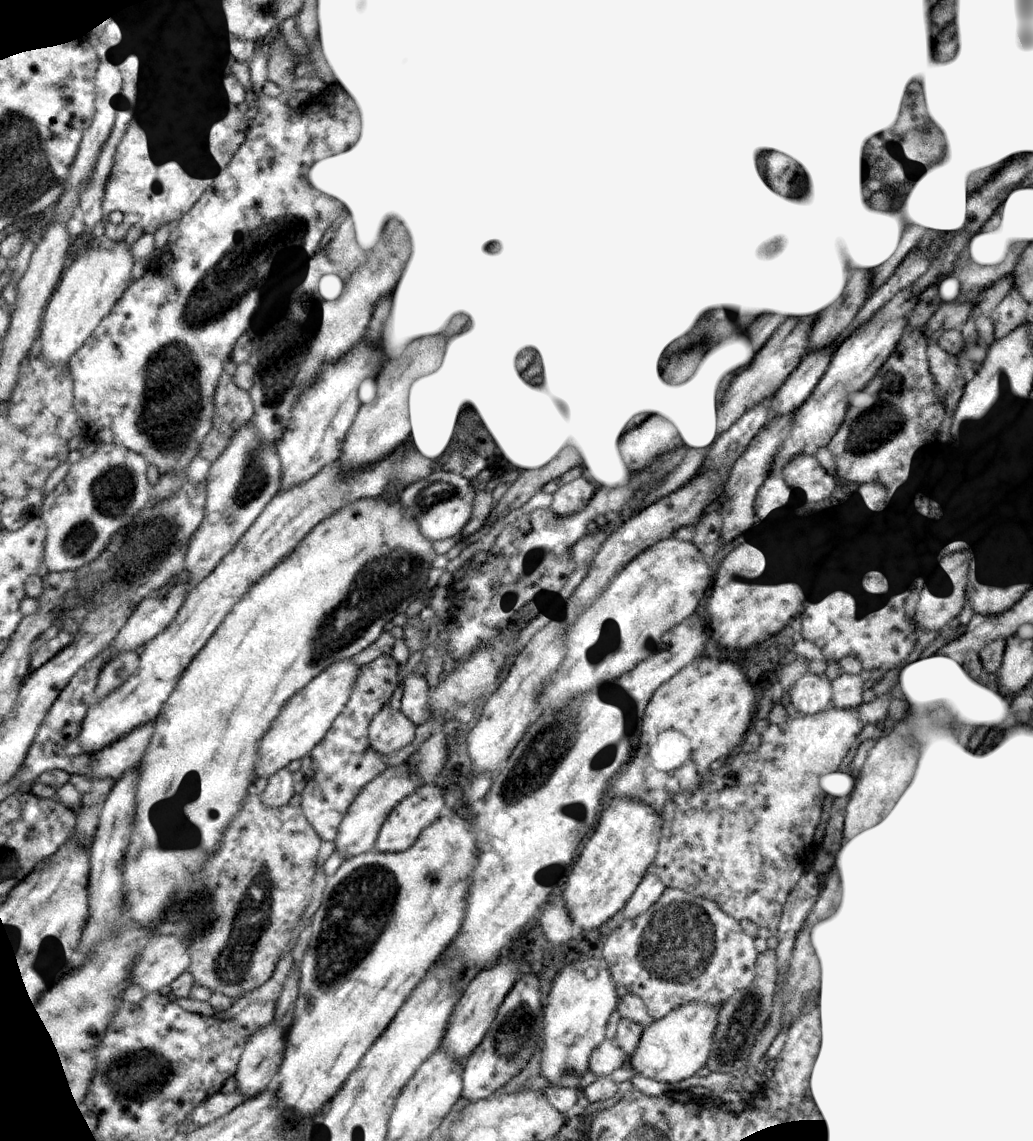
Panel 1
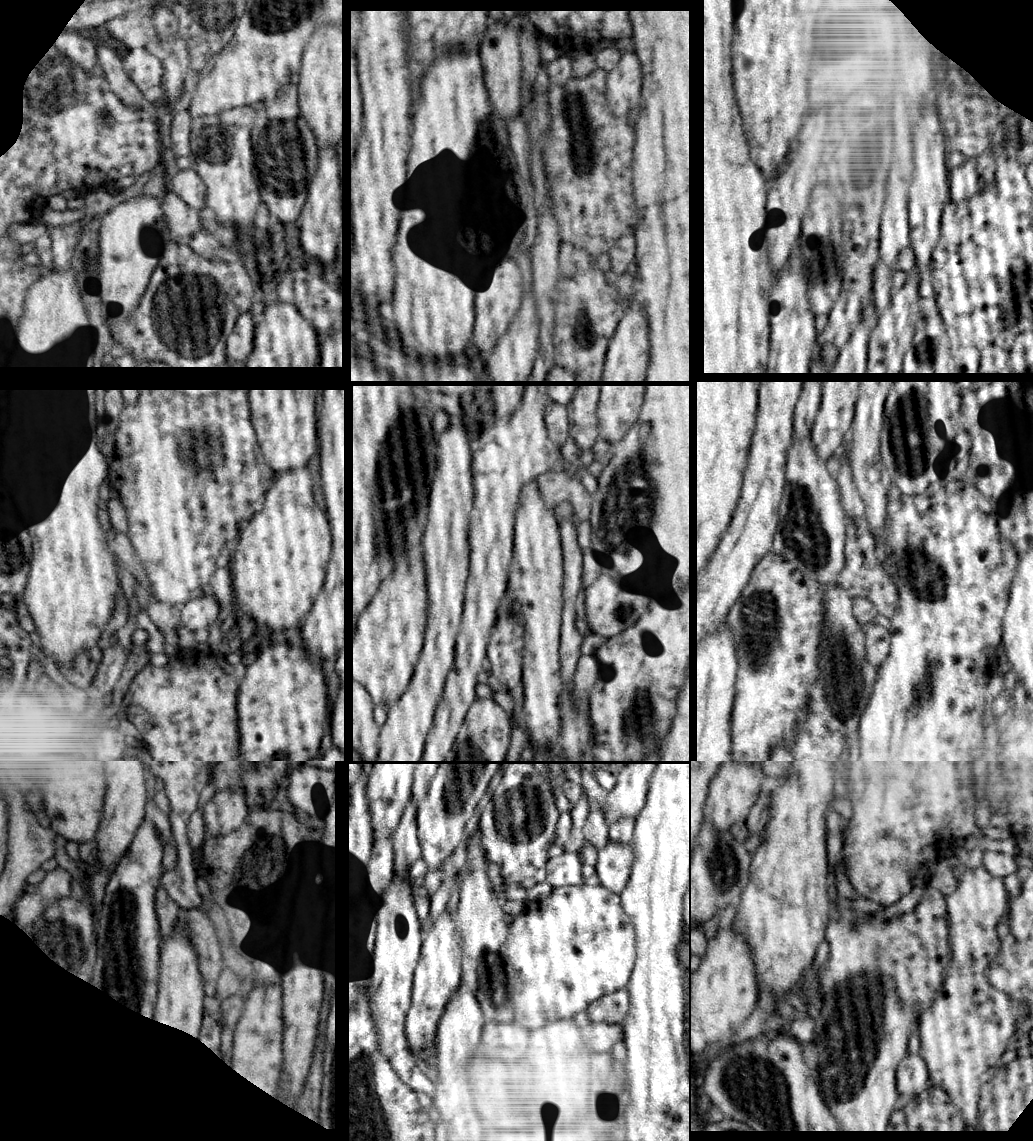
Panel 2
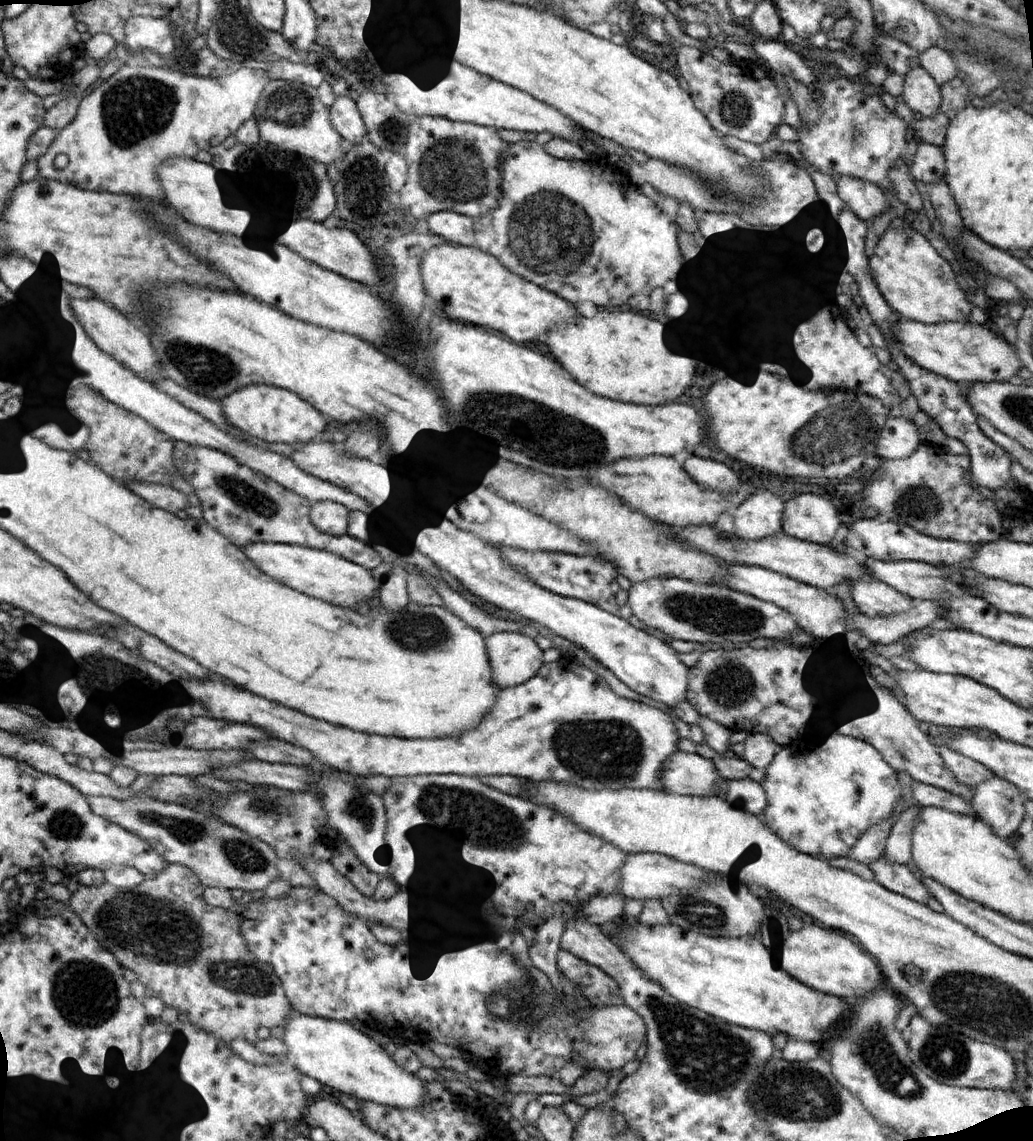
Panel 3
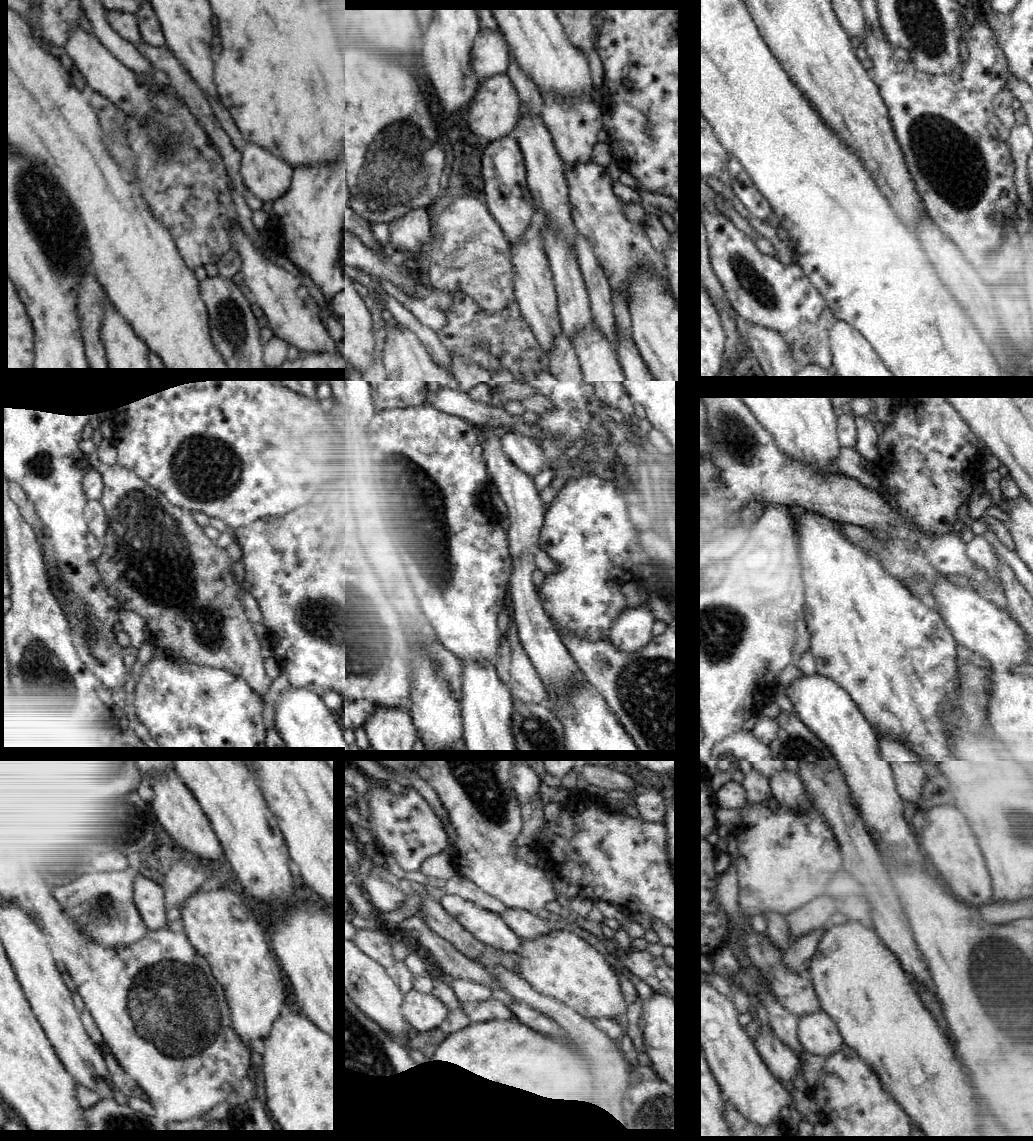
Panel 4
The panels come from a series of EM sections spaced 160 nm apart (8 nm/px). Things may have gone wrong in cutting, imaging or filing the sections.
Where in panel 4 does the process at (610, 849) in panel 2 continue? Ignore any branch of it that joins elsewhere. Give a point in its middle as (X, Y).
(789, 790)

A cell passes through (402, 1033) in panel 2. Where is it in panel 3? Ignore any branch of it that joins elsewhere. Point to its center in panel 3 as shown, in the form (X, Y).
(1014, 673)

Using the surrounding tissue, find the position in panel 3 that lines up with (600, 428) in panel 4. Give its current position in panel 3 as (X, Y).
(428, 1023)

